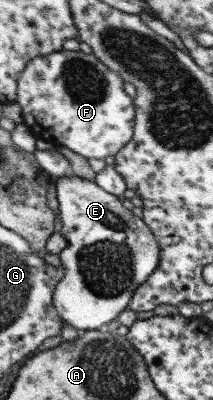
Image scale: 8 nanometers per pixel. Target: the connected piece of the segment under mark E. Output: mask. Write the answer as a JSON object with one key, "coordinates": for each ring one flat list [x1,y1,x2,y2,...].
{"coordinates":[[68,174,57,177,55,185,62,221,60,233,66,239,67,245,59,254,63,276,54,289,53,305,63,322,74,326,79,332,100,331,129,308,134,291,157,269,160,245,148,225,124,207,118,197,102,190,98,183]]}

